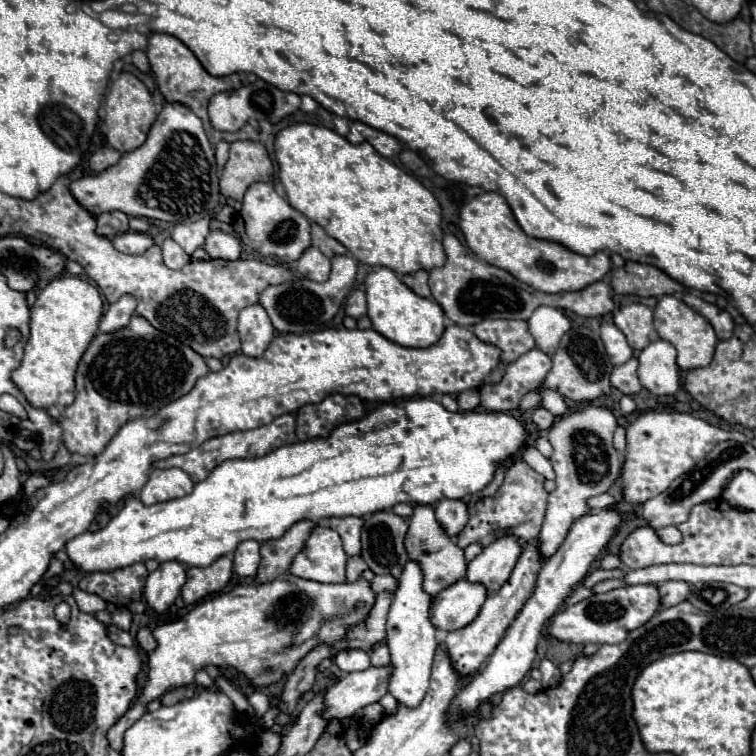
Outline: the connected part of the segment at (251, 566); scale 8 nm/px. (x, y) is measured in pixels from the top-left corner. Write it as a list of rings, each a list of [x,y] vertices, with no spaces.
[[[242,541],[234,551],[234,573],[240,577],[254,577],[260,565],[260,543],[258,541]]]

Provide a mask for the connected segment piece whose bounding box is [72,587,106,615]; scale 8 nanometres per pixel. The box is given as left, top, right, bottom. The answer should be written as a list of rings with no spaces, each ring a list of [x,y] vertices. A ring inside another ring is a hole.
[[[78,587],[74,589],[74,599],[76,599],[76,605],[78,605],[78,609],[82,611],[82,613],[96,613],[96,611],[102,611],[102,609],[106,609],[106,603],[98,597],[98,595],[90,595],[90,593],[86,593],[86,591],[80,591]]]

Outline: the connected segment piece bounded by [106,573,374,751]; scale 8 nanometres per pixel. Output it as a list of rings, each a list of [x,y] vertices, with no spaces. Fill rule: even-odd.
[[[290,573],[262,585],[238,585],[228,593],[198,603],[182,619],[162,623],[152,631],[158,645],[148,653],[146,685],[132,707],[108,729],[110,747],[122,749],[124,731],[146,713],[146,703],[170,689],[194,683],[196,673],[208,665],[230,669],[246,679],[252,689],[270,687],[288,677],[314,645],[344,637],[346,625],[362,621],[372,605],[374,593],[368,581],[326,585]]]

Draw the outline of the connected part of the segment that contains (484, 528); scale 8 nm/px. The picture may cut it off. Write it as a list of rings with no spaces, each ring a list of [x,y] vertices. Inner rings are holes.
[[[514,459],[506,469],[506,477],[504,477],[504,483],[500,485],[500,489],[492,497],[478,501],[468,511],[468,515],[470,515],[468,523],[456,537],[456,545],[460,549],[466,549],[472,543],[488,547],[492,541],[506,537],[506,535],[516,537],[520,541],[520,545],[536,539],[540,533],[542,521],[544,521],[546,499],[548,499],[548,493],[544,489],[544,477],[540,473],[536,473],[522,459]]]

